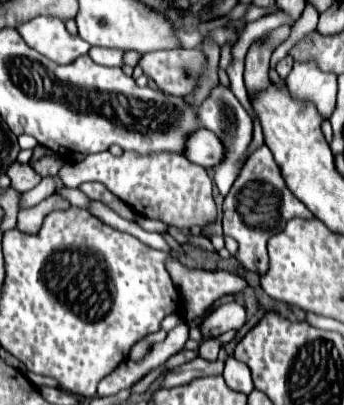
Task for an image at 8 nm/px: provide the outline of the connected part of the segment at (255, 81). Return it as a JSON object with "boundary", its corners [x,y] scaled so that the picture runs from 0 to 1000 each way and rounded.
{"boundary":[[[811,67],[776,81],[765,96],[747,96],[724,116],[724,131],[712,141],[712,210],[730,244],[753,225],[770,225],[788,210],[788,200],[811,215],[828,207],[799,170],[782,170],[782,141],[799,126],[799,116],[823,106],[834,91],[840,91],[840,67]]]}

